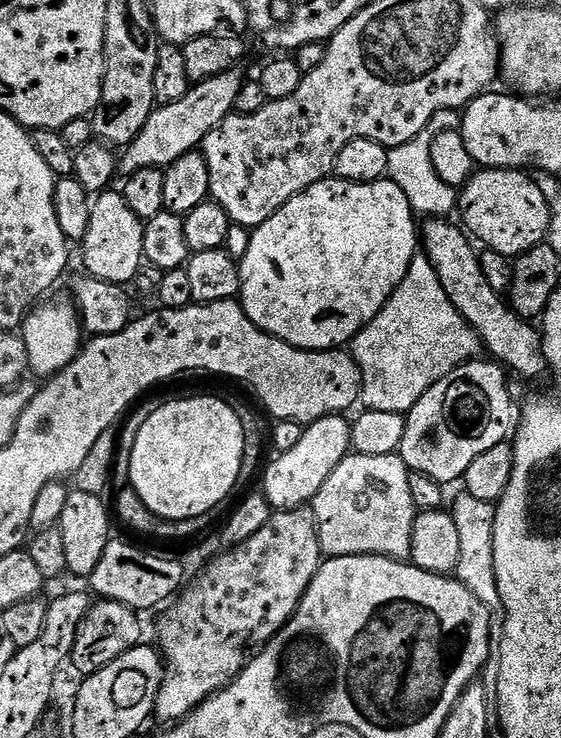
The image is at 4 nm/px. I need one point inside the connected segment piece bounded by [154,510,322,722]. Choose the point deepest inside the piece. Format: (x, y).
(245, 596)

